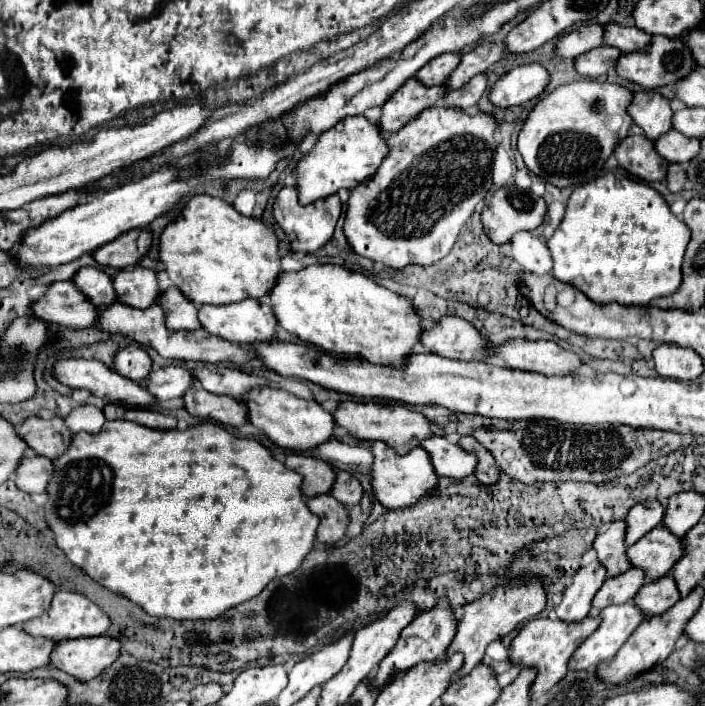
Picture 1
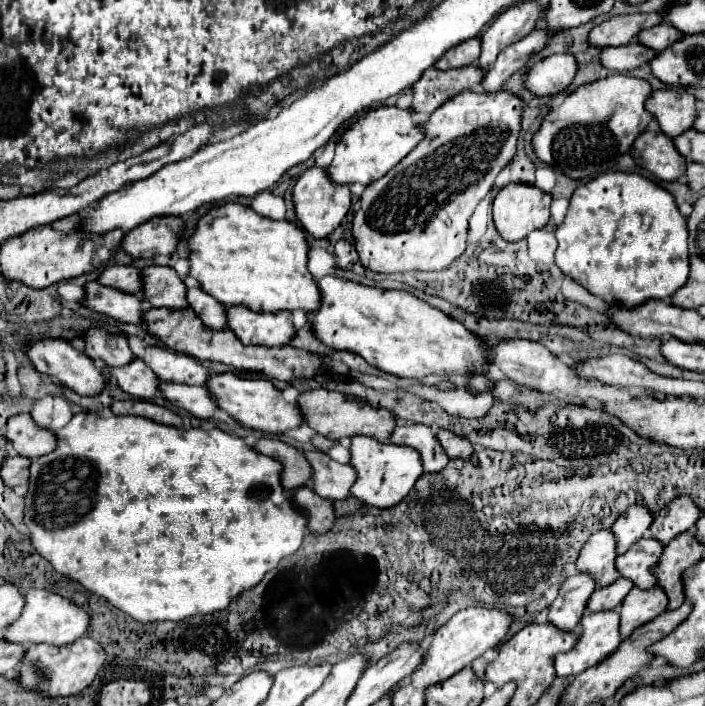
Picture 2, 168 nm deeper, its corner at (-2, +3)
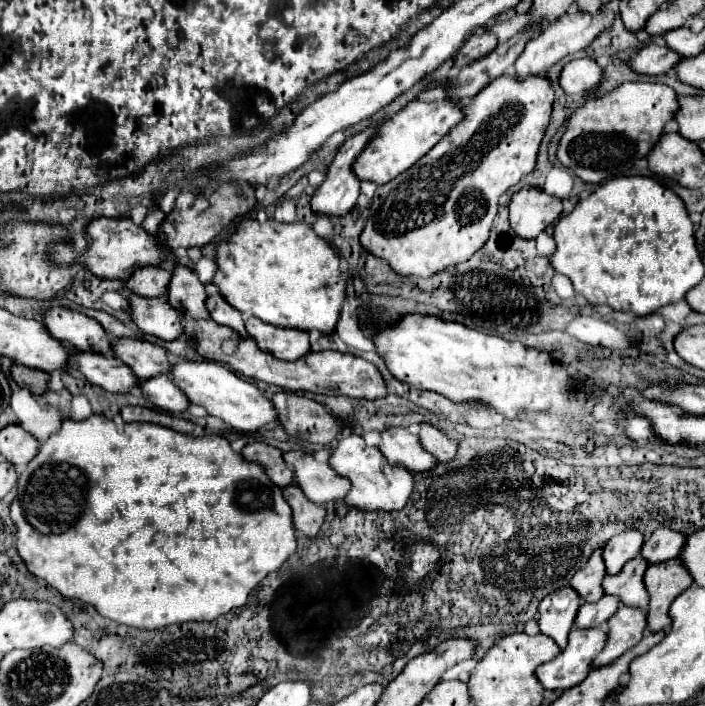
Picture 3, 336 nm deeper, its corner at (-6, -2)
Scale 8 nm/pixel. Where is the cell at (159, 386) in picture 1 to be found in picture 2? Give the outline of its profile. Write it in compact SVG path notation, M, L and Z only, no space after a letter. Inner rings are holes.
M134 358L122 368L110 368L110 374L116 378L120 390L134 398L152 398L160 386L156 374L140 358Z

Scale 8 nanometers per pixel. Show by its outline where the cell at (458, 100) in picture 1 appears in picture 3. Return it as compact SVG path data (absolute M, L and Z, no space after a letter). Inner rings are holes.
M610 5L604 7L598 15L588 15L588 13L584 13L584 11L578 11L576 7L570 7L570 11L568 11L566 15L558 17L558 19L556 19L554 23L550 23L538 37L532 37L532 39L526 43L526 47L524 47L524 51L522 51L522 55L520 55L520 59L518 59L518 61L514 63L514 67L512 67L514 77L526 79L526 77L530 77L530 75L542 75L542 73L548 71L554 63L558 63L562 57L566 57L566 55L570 55L570 53L576 53L576 51L580 51L580 49L586 49L588 43L612 23L612 19L614 19L614 9L612 9Z

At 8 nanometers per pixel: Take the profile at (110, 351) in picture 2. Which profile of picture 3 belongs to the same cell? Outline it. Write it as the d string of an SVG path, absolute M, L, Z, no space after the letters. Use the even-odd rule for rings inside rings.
M54 307L46 311L44 325L48 331L62 343L68 343L70 347L78 351L90 351L90 353L112 353L112 337L108 335L102 325L78 311Z

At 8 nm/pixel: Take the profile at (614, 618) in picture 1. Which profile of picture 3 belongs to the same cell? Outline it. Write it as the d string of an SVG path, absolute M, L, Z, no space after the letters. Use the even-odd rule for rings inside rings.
M572 627L568 647L552 661L536 669L536 677L544 689L570 689L584 681L594 669L596 655L606 645L606 631L598 627Z

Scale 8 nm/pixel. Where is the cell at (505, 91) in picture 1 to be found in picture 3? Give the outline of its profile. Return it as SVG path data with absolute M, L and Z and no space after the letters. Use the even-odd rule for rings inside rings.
M576 59L564 65L558 83L566 95L578 95L594 89L600 77L602 77L602 67L594 59Z

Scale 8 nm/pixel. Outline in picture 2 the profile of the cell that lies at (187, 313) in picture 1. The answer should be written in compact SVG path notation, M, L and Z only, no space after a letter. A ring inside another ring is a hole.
M190 288L188 302L192 310L200 316L200 320L206 322L206 326L214 330L226 330L226 308L218 304L210 294L200 288Z

